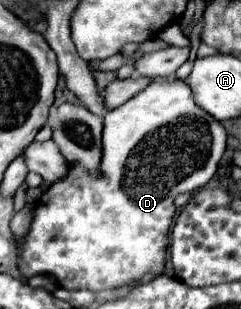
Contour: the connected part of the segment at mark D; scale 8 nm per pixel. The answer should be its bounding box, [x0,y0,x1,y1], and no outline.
[17,80,225,292]

